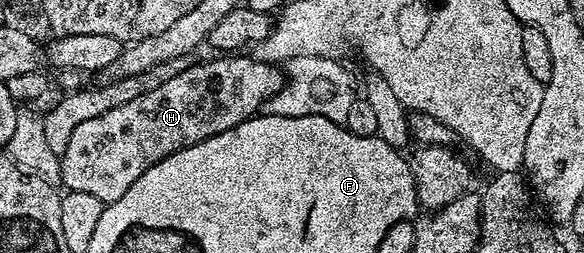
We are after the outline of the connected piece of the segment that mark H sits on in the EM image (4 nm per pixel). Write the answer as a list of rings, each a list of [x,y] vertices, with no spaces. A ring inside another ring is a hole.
[[[229,53],[224,57],[213,58],[217,59],[193,63],[190,67],[175,72],[170,79],[160,80],[151,93],[144,93],[125,105],[116,106],[102,116],[80,122],[67,141],[67,149],[60,155],[64,190],[91,193],[106,205],[119,201],[119,197],[123,197],[123,193],[127,193],[127,189],[131,189],[131,185],[135,185],[135,181],[139,181],[139,177],[143,177],[143,173],[147,173],[151,165],[163,161],[163,157],[171,157],[171,153],[179,153],[179,149],[199,145],[199,141],[227,133],[227,129],[253,118],[264,108],[265,101],[279,93],[279,89],[285,84],[280,66],[264,63],[248,54]]]

